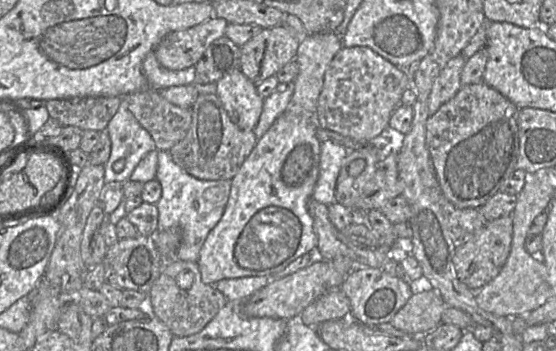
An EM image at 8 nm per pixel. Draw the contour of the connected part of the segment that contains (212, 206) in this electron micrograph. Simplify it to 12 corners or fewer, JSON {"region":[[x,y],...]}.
{"region":[[158,151],[158,230],[178,226],[176,259],[197,262],[232,179],[201,180]]}

